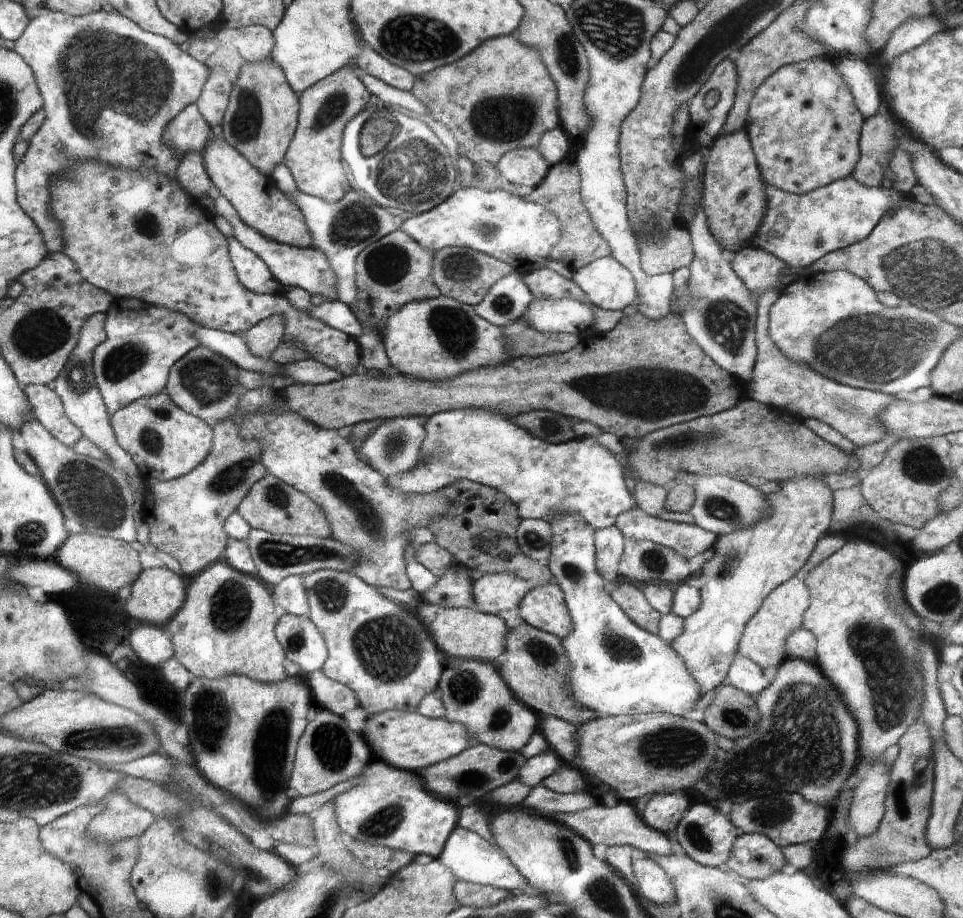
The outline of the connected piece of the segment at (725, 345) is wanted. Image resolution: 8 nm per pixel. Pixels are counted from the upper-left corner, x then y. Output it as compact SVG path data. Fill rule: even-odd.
M697 150L687 155L681 163L682 171L690 180L700 180L700 194L698 202L692 210L692 220L686 229L689 231L694 247L694 258L689 270L688 288L696 292L698 302L686 306L682 310L681 319L690 338L726 372L740 380L750 380L757 359L757 346L755 339L755 322L757 319L757 302L752 294L744 288L744 282L734 274L730 257L724 251L722 242L718 242L710 228L708 218L702 208L702 191L704 182L704 152Z

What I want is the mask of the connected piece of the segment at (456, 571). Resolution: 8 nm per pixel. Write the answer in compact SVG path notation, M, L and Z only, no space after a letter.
M455 562L442 578L438 578L432 590L425 590L420 596L426 603L446 608L473 608L473 584L474 576L471 569Z

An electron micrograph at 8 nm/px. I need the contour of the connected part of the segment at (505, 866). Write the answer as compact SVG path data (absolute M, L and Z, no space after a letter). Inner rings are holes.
M457 825L446 840L445 850L437 858L441 864L448 866L456 880L460 882L474 882L476 884L490 885L504 888L512 896L527 894L530 890L526 878L518 872L518 868L504 854L504 851L494 842L488 842L476 832Z

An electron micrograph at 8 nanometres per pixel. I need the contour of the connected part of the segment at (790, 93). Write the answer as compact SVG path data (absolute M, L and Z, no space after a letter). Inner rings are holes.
M816 57L781 66L764 80L754 92L744 128L763 180L782 192L802 195L854 172L863 124L833 59Z

